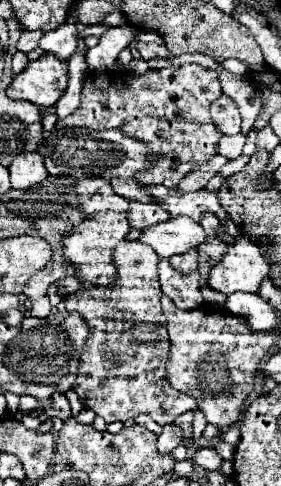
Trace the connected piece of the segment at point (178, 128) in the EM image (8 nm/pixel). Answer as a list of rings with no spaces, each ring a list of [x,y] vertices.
[[[191,63],[191,65],[181,65],[181,67],[165,67],[165,69],[157,69],[157,71],[147,71],[145,75],[133,75],[129,71],[117,71],[117,73],[111,73],[111,71],[103,71],[103,73],[89,73],[87,79],[85,79],[85,85],[83,85],[83,91],[81,91],[81,105],[65,119],[59,119],[57,121],[57,129],[71,129],[71,127],[87,127],[87,129],[121,129],[123,133],[127,135],[133,135],[141,141],[147,141],[149,143],[149,153],[157,155],[157,163],[153,169],[149,171],[143,171],[143,173],[137,173],[135,179],[139,179],[141,183],[145,185],[151,185],[151,183],[159,183],[159,185],[165,185],[165,187],[175,187],[187,173],[191,173],[193,169],[197,169],[199,165],[207,163],[213,155],[217,155],[217,145],[219,145],[219,139],[223,137],[223,133],[211,123],[211,115],[209,115],[209,105],[213,99],[217,99],[221,95],[221,85],[219,85],[219,79],[217,79],[217,73],[207,69],[207,67],[201,67],[197,63]]]

